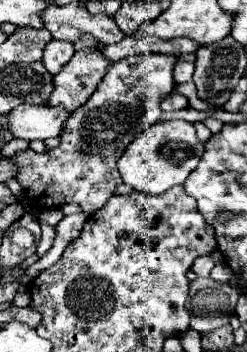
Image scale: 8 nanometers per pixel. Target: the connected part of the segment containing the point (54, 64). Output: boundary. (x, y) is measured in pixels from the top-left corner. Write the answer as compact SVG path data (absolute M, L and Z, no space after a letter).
M52 39L48 43L48 47L44 49L42 63L50 75L56 75L62 69L62 65L72 59L72 55L74 55L72 43L62 41L62 39Z

